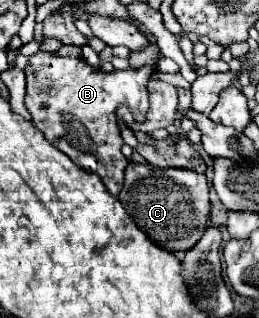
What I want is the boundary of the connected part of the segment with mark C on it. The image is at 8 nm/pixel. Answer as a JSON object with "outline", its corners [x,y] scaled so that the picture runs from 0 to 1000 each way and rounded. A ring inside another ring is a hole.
{"outline":[[[502,509],[486,522],[479,591],[456,623],[471,648],[494,654],[486,667],[525,698],[525,711],[571,748],[587,748],[595,767],[656,792],[741,780],[803,717],[811,623],[788,547],[695,528],[618,535],[579,522],[571,509]]]}

